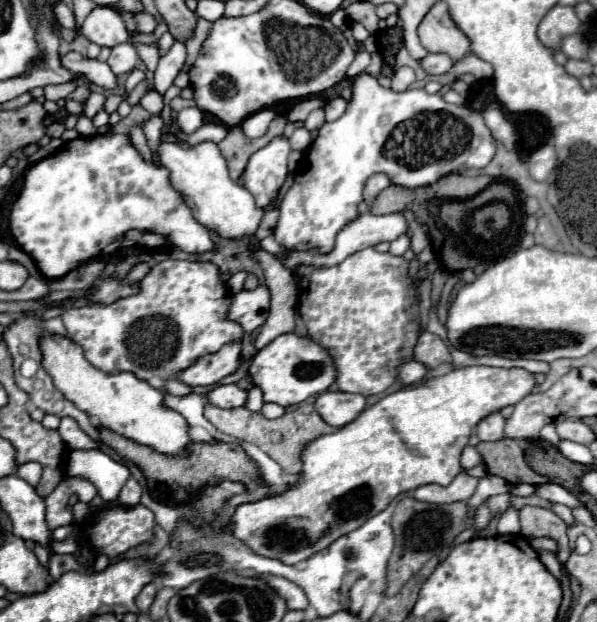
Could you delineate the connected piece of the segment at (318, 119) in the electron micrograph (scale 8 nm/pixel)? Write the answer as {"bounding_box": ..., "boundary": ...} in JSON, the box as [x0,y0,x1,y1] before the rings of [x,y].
{"bounding_box":[304,110,326,132],"boundary":[[[314,110],[314,112],[310,112],[310,116],[306,118],[304,126],[312,132],[312,130],[320,130],[324,122],[326,122],[326,118],[324,118],[324,110]]]}

